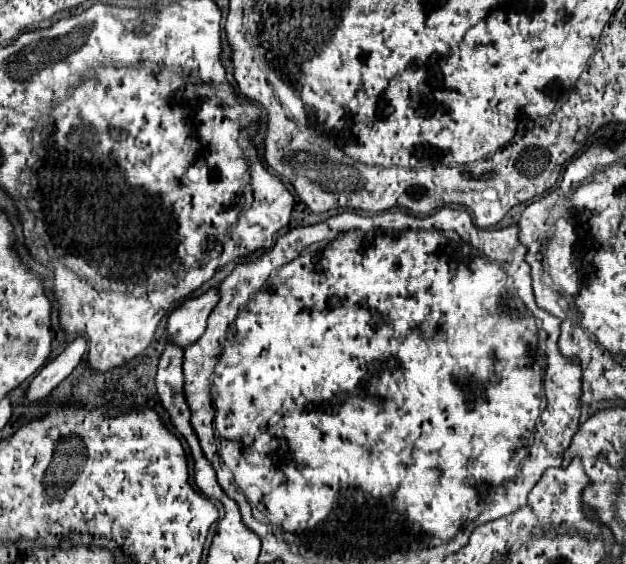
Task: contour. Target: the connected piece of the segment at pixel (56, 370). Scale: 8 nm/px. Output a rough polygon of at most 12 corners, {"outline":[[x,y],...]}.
{"outline":[[75,339],[43,365],[25,391],[45,399],[81,363],[87,341]]}

